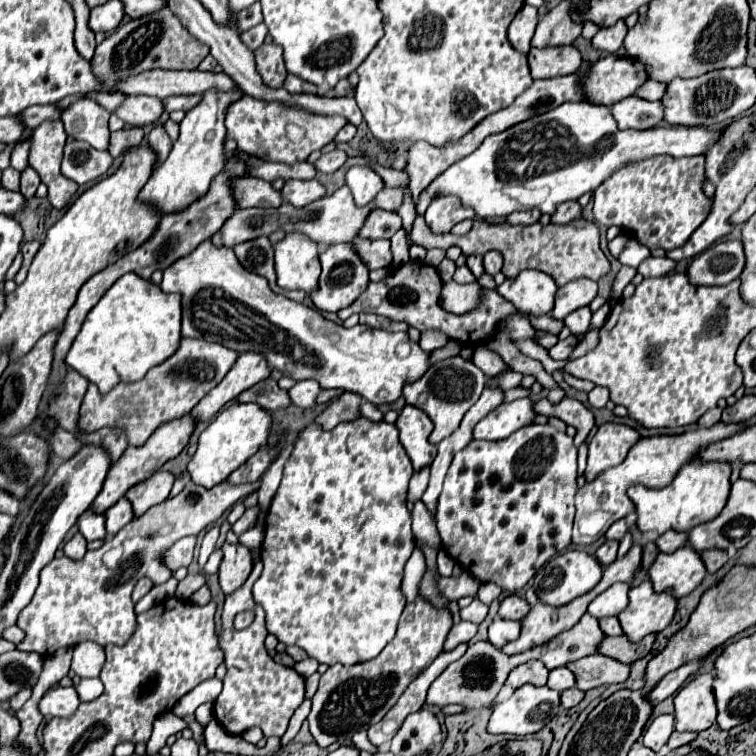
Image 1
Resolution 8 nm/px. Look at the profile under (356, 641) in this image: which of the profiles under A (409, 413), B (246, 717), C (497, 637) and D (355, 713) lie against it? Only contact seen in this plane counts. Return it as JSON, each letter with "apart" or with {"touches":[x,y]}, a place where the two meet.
{"A":{"touches":[404,447]},"B":{"touches":[255,602]},"C":"apart","D":{"touches":[379,652]}}

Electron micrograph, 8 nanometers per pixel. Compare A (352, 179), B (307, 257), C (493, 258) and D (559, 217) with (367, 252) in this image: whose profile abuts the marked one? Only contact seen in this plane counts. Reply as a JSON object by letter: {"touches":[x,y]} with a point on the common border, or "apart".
{"A":"apart","B":"apart","C":"apart","D":"apart"}

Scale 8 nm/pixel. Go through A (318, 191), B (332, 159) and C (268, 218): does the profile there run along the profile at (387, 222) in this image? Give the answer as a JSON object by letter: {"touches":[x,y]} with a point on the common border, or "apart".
{"A":"apart","B":"apart","C":{"touches":[370,213]}}

